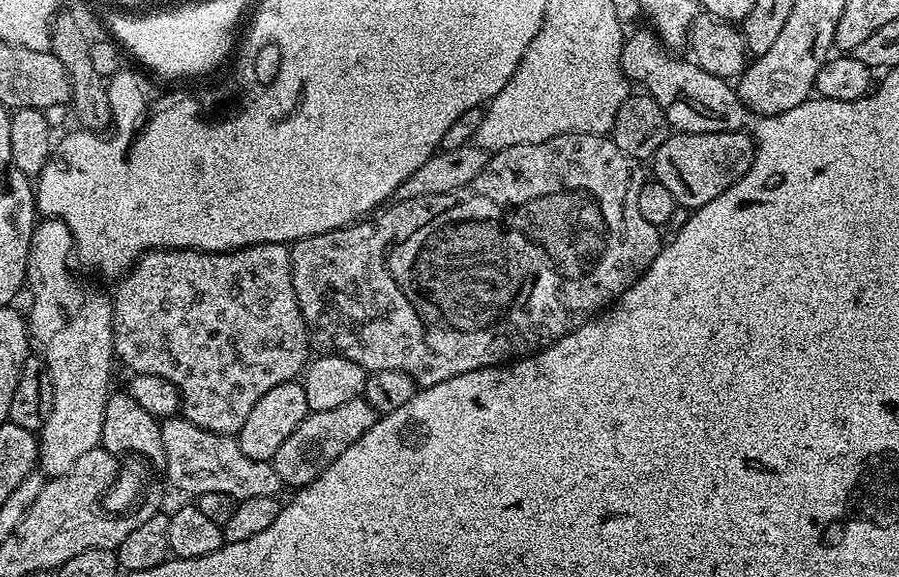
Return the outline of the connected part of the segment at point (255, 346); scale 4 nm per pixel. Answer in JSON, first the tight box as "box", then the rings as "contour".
{"box":[112,244,310,437],"contour":[[[251,244],[245,248],[236,248],[233,252],[196,252],[193,248],[177,248],[175,250],[153,250],[144,253],[133,264],[127,276],[115,285],[116,300],[112,305],[112,333],[115,359],[120,360],[132,374],[154,374],[158,378],[166,378],[175,388],[180,390],[180,406],[183,419],[194,422],[202,430],[216,432],[220,436],[235,437],[242,430],[242,422],[254,410],[254,402],[266,394],[266,390],[274,390],[287,380],[297,379],[309,363],[310,333],[308,323],[302,318],[302,310],[298,306],[298,298],[294,294],[294,278],[292,277],[292,253],[286,244]]]}

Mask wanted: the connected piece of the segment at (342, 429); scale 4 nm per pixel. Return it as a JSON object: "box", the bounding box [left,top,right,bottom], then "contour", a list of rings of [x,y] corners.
{"box":[270,398,378,489],"contour":[[[362,398],[345,402],[335,410],[309,412],[298,430],[294,430],[294,434],[290,434],[290,438],[286,438],[282,446],[278,446],[270,463],[274,470],[278,470],[280,481],[287,487],[289,484],[289,489],[303,488],[304,485],[314,482],[314,478],[318,478],[318,474],[322,474],[322,470],[326,470],[326,466],[334,462],[334,458],[338,458],[348,447],[354,446],[354,442],[358,442],[358,438],[362,438],[362,434],[366,434],[366,430],[374,426],[376,419],[378,414],[374,406],[370,406],[370,402]]]}

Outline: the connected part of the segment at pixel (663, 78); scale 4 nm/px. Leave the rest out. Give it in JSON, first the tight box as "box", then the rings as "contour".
{"box":[622,30,749,132],"contour":[[[645,30],[645,32],[636,32],[633,36],[631,33],[624,41],[622,70],[629,81],[636,83],[637,80],[638,83],[644,84],[643,91],[653,96],[658,106],[662,106],[668,123],[673,129],[680,130],[687,125],[693,132],[738,132],[738,126],[742,126],[740,116],[744,116],[749,111],[740,100],[739,91],[729,81],[718,78],[714,74],[706,74],[706,70],[699,68],[691,59],[679,60],[676,56],[679,55],[673,54],[660,43],[660,37],[655,32]]]}

